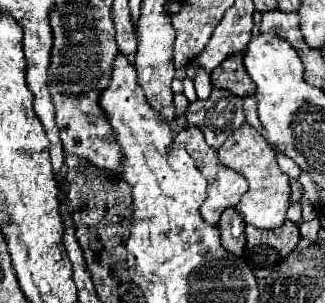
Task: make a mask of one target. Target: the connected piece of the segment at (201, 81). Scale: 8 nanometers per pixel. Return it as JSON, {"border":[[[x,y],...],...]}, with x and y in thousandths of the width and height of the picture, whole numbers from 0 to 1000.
{"border":[[[612,234],[600,248],[600,300],[606,300],[606,320],[612,327],[631,327],[643,307],[649,307],[649,261],[643,261],[643,241],[631,234]]]}

